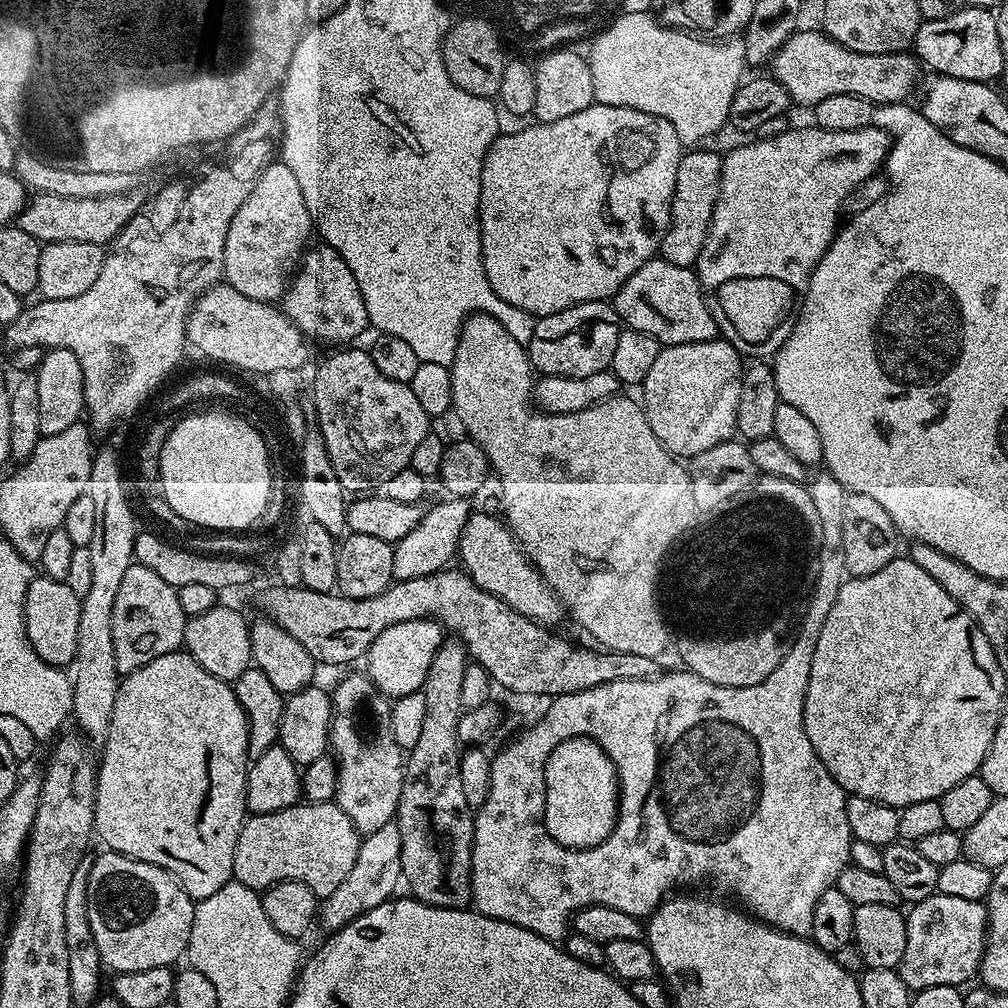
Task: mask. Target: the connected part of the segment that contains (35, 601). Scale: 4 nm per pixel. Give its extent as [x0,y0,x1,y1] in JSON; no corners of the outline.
[24,574,81,669]

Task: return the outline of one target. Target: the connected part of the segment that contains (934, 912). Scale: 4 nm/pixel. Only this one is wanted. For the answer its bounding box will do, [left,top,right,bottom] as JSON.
[899,894,988,993]

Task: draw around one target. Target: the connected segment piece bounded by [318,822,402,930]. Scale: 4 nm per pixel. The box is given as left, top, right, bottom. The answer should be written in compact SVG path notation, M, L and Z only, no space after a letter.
M395 822L382 826L382 830L367 833L360 841L358 858L354 858L354 866L346 879L334 890L334 894L323 897L318 908L318 920L328 930L346 926L354 918L358 918L366 910L374 910L374 906L382 906L382 902L393 899L397 895L396 887L402 884L402 834Z

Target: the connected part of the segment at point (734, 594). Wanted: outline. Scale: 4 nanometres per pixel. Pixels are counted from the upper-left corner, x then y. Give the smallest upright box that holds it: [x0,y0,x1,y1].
[450,314,822,688]

